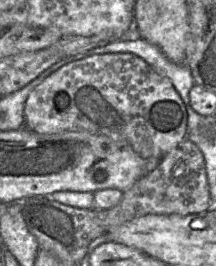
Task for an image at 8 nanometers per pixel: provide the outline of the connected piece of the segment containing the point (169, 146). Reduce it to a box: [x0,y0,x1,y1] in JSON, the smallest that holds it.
[24,53,187,160]

